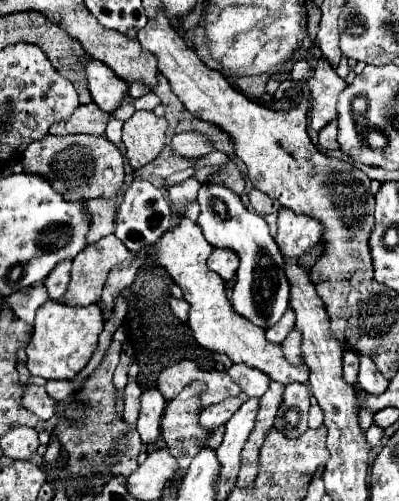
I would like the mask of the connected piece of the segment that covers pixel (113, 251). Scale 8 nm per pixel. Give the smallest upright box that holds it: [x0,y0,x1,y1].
[64,234,138,306]

